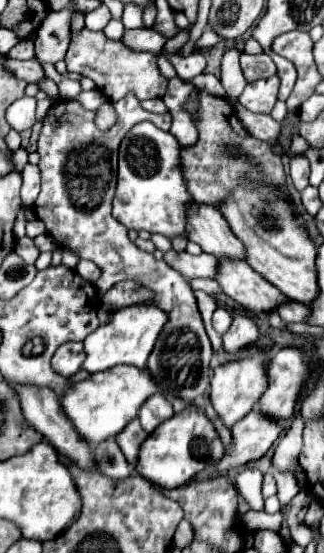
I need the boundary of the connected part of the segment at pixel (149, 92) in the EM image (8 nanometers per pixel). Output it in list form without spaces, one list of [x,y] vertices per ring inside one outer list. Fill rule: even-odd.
[[[82,29],[78,35],[72,37],[70,51],[66,53],[68,71],[76,71],[84,77],[94,79],[96,87],[110,99],[118,101],[128,93],[134,93],[138,99],[156,99],[166,93],[168,79],[158,71],[156,55],[154,53],[134,53],[124,47],[120,41],[108,41],[102,31],[88,31]]]

